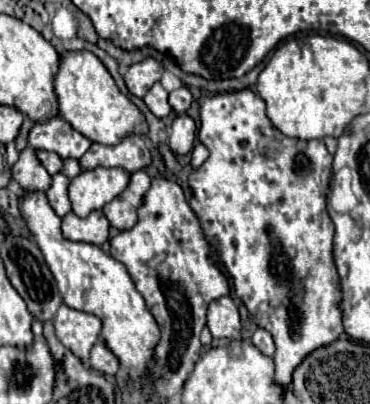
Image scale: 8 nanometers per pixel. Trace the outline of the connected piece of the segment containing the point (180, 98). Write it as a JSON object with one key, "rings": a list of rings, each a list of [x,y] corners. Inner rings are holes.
{"rings":[[[179,87],[169,93],[169,105],[173,107],[173,111],[177,115],[185,115],[185,111],[191,107],[191,103],[193,103],[193,97],[187,87]]]}

